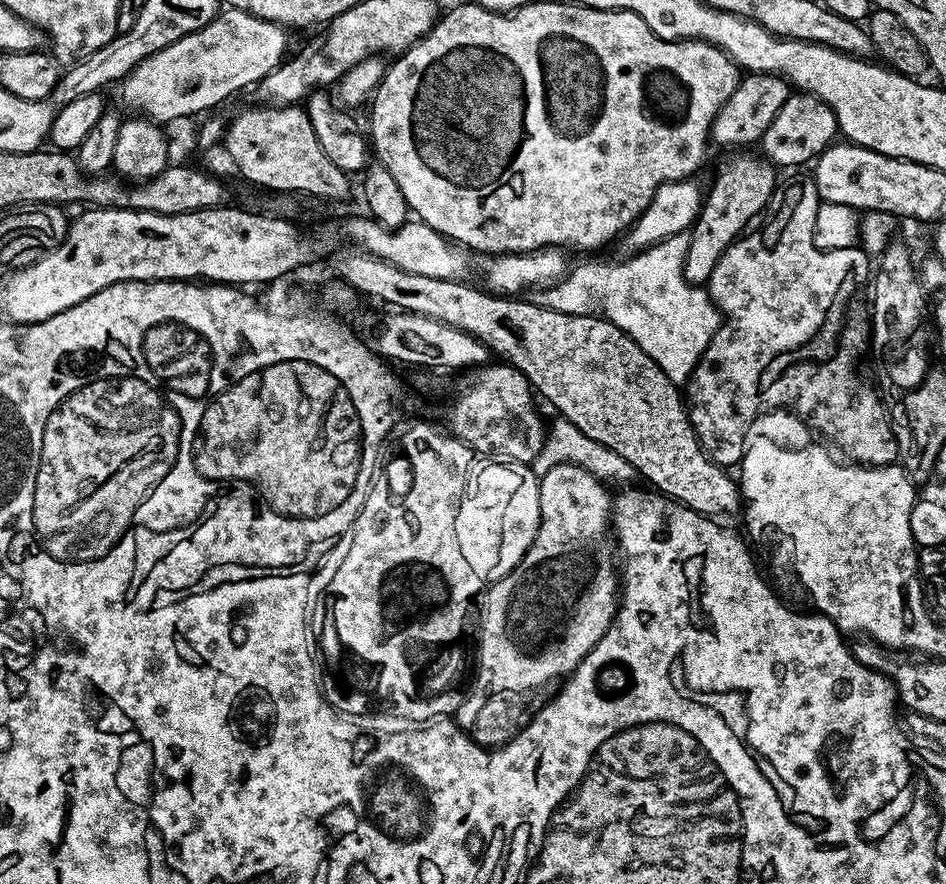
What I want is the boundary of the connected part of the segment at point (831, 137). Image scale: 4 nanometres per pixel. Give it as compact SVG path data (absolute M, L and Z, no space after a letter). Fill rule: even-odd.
M789 94L782 102L782 110L774 114L774 122L765 130L758 141L759 151L777 169L796 168L799 164L815 161L816 157L837 139L836 115L826 102L817 96Z

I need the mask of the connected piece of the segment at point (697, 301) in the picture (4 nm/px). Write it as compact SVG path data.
M690 231L679 232L670 238L666 238L662 242L652 244L645 248L643 252L637 252L629 255L628 260L584 260L581 264L573 263L564 276L556 284L551 284L547 288L539 289L535 293L535 303L541 304L546 310L558 310L558 314L574 314L575 316L603 316L614 326L618 326L631 340L641 348L646 354L650 354L650 358L654 358L654 362L666 374L666 378L670 378L670 382L674 382L677 386L684 386L691 381L692 371L700 366L702 354L707 352L710 342L716 337L716 331L722 327L722 313L716 308L716 304L708 296L708 289L704 286L697 286L686 282L684 277L684 263L686 262L686 246L690 246Z

